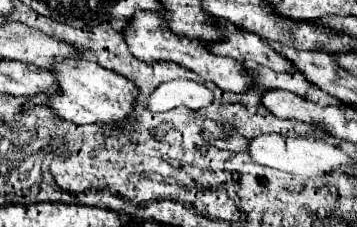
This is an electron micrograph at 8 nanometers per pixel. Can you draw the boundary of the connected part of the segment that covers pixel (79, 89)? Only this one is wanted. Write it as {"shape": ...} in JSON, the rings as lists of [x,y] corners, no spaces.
{"shape":[[[60,59],[54,63],[52,73],[60,81],[62,93],[48,97],[52,109],[76,125],[120,125],[124,119],[130,119],[136,107],[136,87],[122,75],[104,69],[102,65],[86,59]]]}

